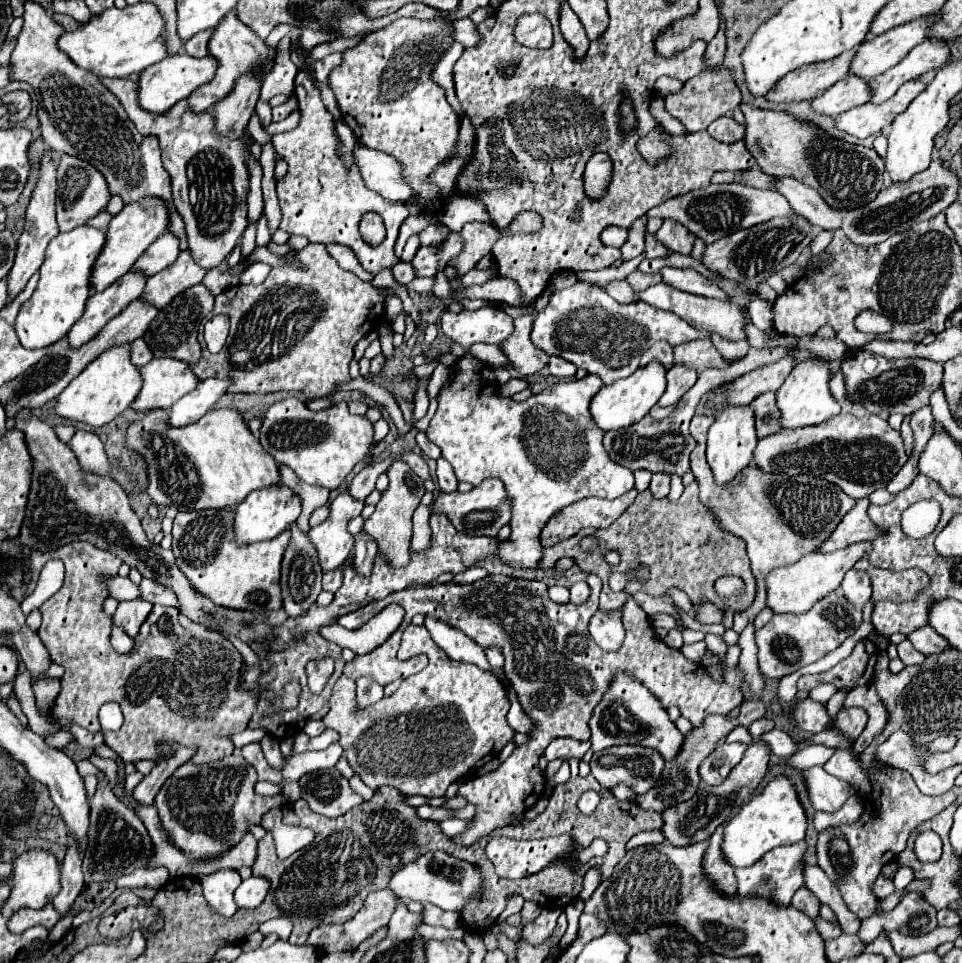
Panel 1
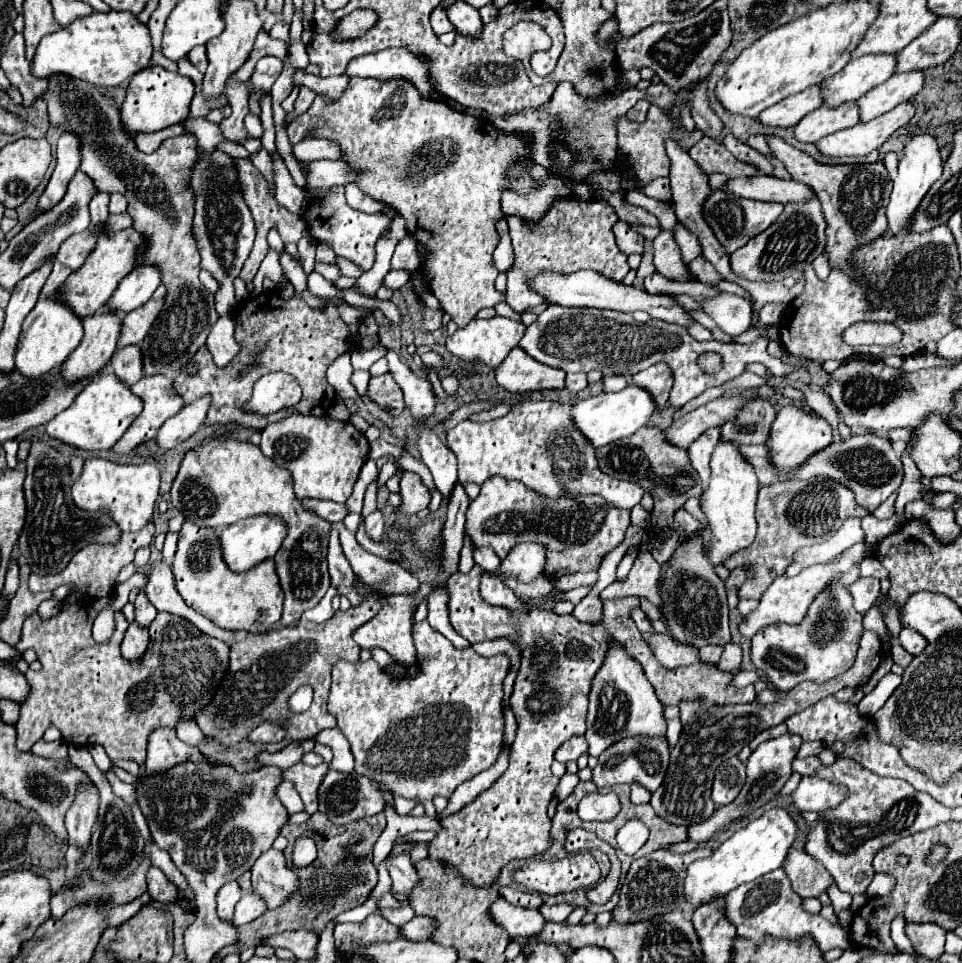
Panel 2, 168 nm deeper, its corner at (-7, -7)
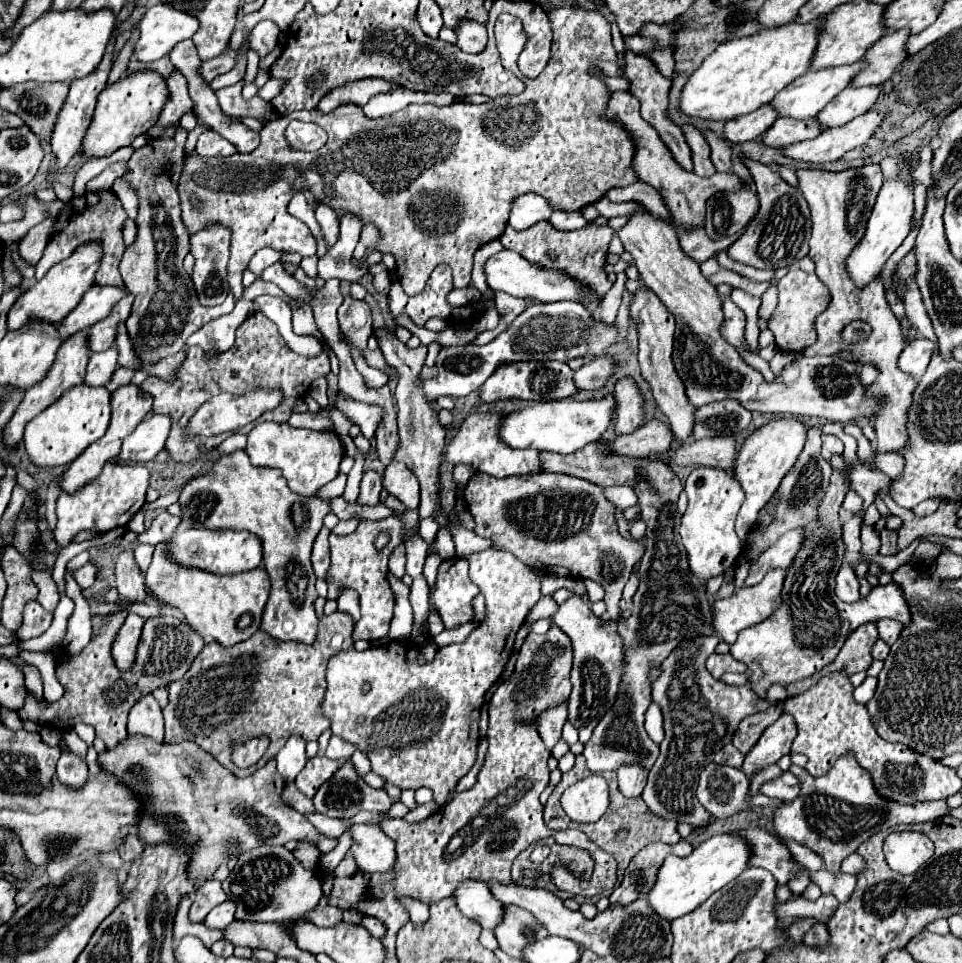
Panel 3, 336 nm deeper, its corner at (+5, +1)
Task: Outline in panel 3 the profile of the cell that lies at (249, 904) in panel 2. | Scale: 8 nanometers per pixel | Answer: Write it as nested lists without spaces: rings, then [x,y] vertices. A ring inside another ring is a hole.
[[[223,901],[221,905],[217,905],[207,917],[205,917],[205,925],[209,929],[225,929],[231,921],[235,919],[235,903],[233,901]]]

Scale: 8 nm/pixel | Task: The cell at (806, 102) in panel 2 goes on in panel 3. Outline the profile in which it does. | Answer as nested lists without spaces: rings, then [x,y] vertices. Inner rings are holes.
[[[763,105],[757,109],[757,113],[749,113],[745,117],[737,117],[737,121],[729,121],[723,127],[723,139],[731,143],[745,143],[761,137],[777,119],[777,113],[769,109],[769,105]]]

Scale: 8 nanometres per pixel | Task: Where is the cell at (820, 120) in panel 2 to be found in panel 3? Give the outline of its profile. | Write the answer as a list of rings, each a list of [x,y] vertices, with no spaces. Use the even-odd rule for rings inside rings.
[[[779,117],[769,131],[763,135],[763,145],[767,147],[787,147],[797,141],[805,139],[815,139],[821,133],[821,127],[817,125],[815,119],[809,121],[789,121],[785,117]]]

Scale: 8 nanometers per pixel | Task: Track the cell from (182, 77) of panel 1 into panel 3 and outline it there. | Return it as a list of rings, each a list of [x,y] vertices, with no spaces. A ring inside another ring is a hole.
[[[141,71],[129,75],[113,85],[107,85],[97,99],[97,107],[91,119],[91,125],[81,143],[81,155],[85,159],[93,157],[107,157],[121,147],[131,145],[131,141],[143,133],[147,133],[155,123],[157,117],[167,101],[167,83],[161,75],[153,71]]]

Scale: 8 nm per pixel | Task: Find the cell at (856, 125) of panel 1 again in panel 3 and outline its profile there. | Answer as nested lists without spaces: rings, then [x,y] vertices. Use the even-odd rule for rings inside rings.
[[[867,111],[865,115],[855,117],[843,127],[827,129],[819,137],[793,143],[783,149],[783,155],[795,161],[809,161],[809,163],[829,163],[841,159],[847,151],[863,145],[881,123],[881,113]]]

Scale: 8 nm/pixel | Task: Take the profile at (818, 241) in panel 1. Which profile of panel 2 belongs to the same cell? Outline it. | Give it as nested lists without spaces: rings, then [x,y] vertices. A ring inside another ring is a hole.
[[[827,251],[825,253],[821,253],[815,261],[813,261],[813,269],[815,269],[815,273],[819,275],[819,277],[827,277],[829,275],[829,257],[827,257]]]

